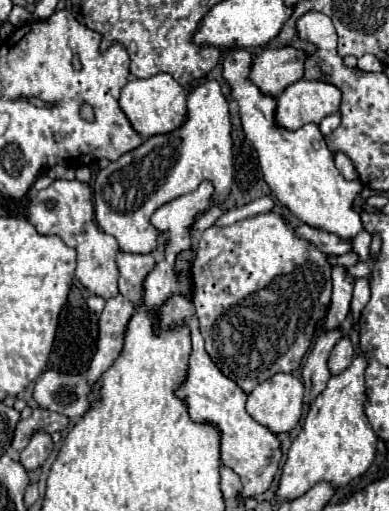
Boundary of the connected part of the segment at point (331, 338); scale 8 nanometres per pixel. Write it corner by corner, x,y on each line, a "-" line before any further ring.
330,329
324,331
316,343
314,349
310,351
304,369
302,369
302,379
304,379
304,387
306,387
306,403
314,401
318,393
322,393
326,389
326,383
330,379
330,371
326,367
326,361
330,357
330,351
334,349
334,345
342,339
342,331
340,329

